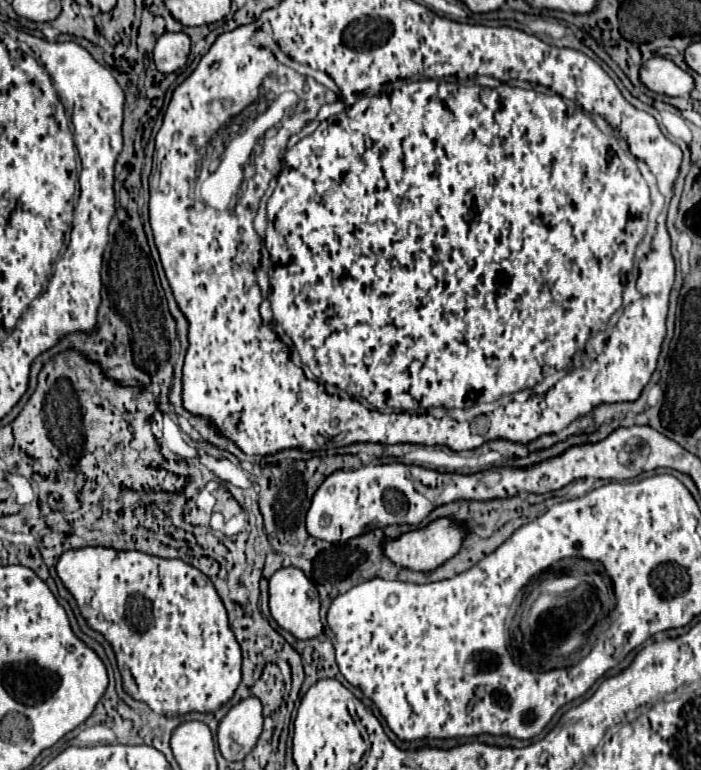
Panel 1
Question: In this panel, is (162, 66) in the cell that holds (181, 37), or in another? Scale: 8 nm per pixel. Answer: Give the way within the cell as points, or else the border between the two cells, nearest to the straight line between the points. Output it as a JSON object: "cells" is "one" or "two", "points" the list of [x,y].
{"cells":"one","points":[[171,55]]}

